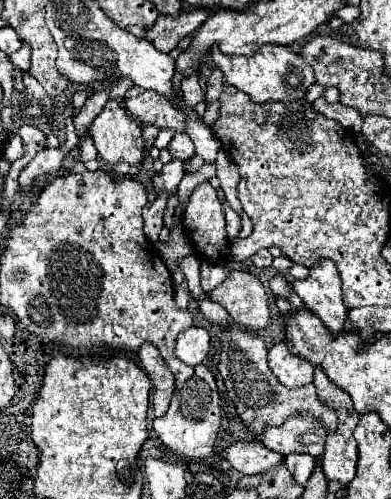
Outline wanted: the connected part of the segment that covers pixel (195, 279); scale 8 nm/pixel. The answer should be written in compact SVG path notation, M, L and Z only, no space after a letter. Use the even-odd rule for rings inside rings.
M189 255L183 261L179 261L179 269L185 273L185 281L191 297L199 301L203 295L203 289L199 285L199 261L193 255Z

